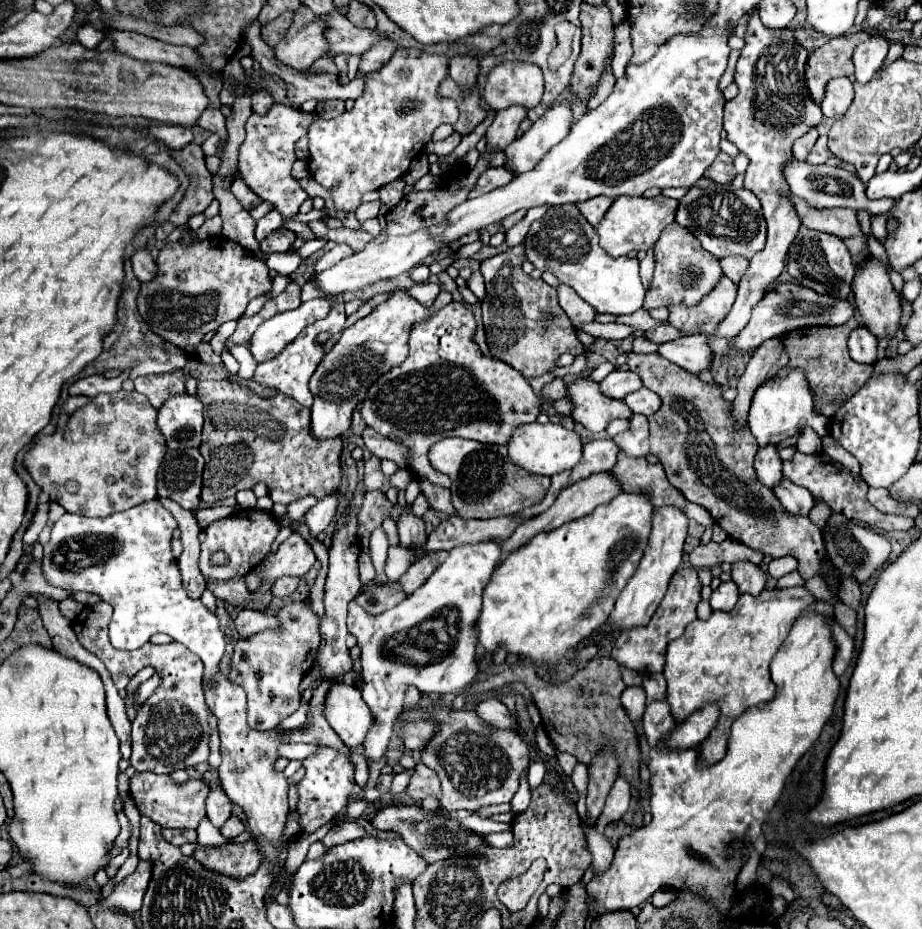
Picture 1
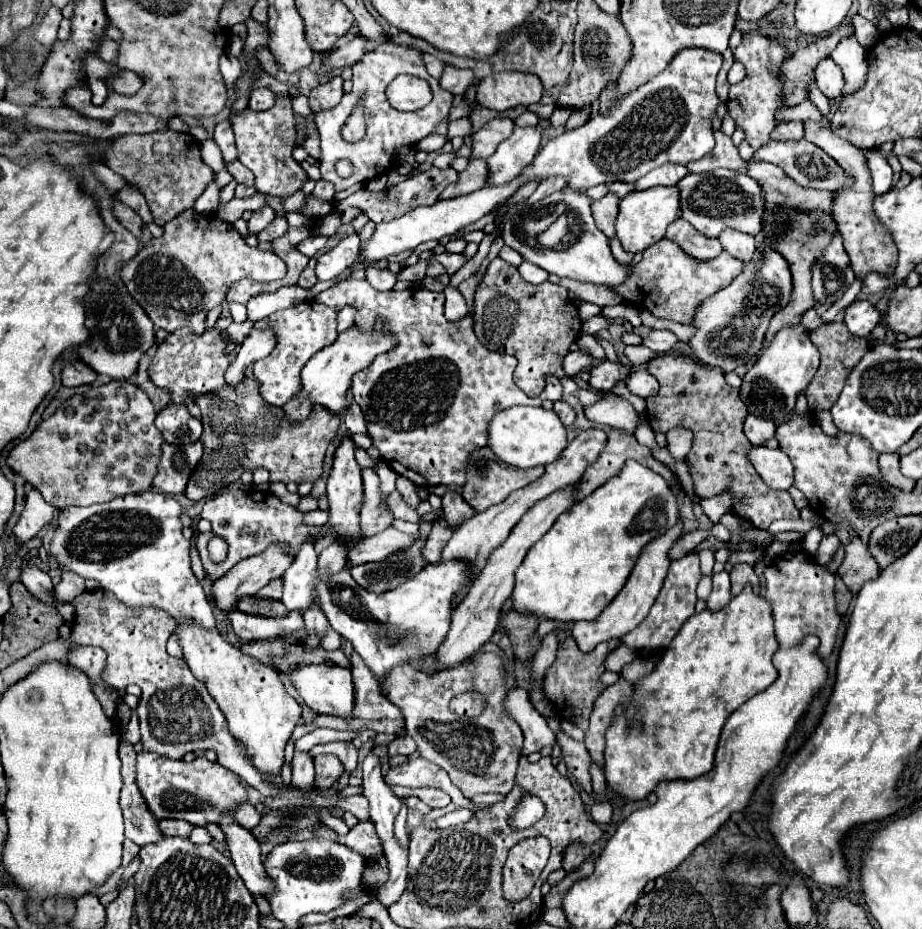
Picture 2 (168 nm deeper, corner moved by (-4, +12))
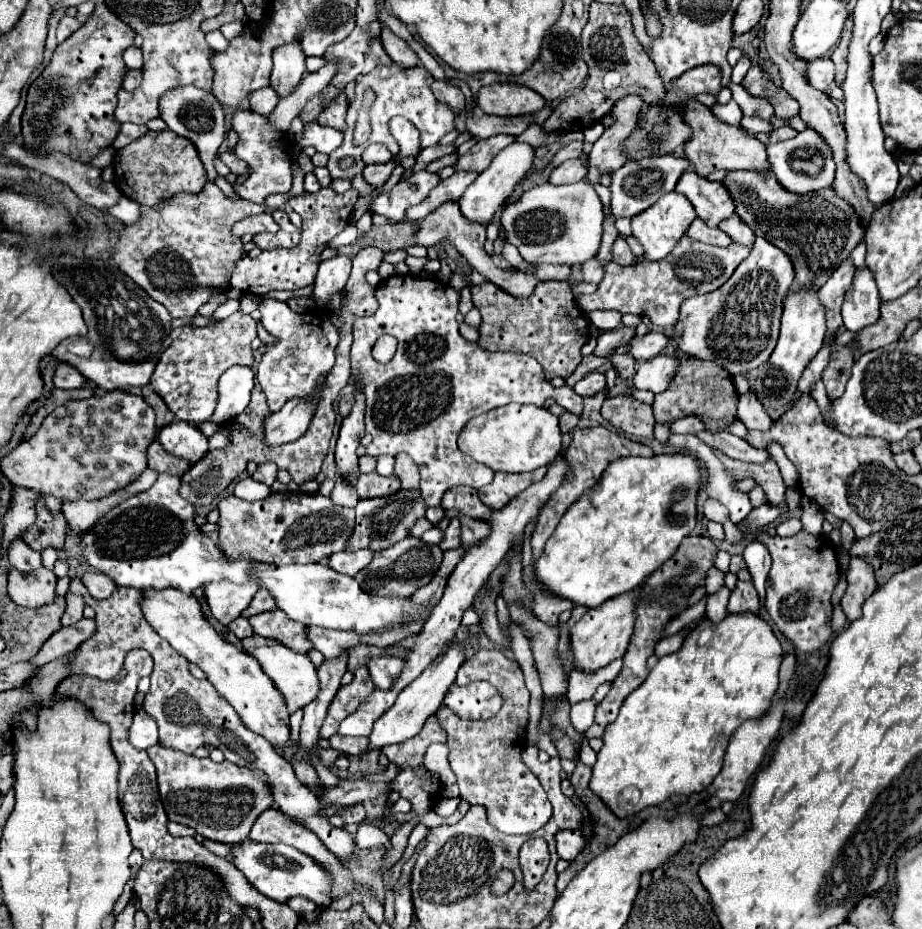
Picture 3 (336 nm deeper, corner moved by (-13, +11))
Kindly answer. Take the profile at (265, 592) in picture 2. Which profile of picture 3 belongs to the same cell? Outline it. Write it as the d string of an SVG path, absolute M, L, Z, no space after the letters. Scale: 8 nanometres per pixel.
M257 591L255 597L251 599L249 607L241 613L243 617L251 617L251 615L259 615L259 613L265 613L265 611L273 611L275 609L275 603L273 599L269 599L269 593L267 591Z

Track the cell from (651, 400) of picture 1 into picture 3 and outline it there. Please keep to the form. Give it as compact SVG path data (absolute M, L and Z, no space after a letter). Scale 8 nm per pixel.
M661 353L661 355L641 363L637 375L633 377L633 385L637 389L649 389L653 393L661 393L673 379L677 365L679 365L677 357Z

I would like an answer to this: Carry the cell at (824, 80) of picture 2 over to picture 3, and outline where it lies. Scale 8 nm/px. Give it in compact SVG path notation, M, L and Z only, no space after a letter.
M823 57L823 59L815 59L813 63L809 63L807 71L807 83L819 91L825 91L827 85L833 81L835 77L835 65L829 57Z

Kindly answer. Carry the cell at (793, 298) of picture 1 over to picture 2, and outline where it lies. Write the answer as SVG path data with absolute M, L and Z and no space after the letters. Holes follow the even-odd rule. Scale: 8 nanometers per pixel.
M774 250L764 252L764 264L760 266L756 280L754 262L750 262L746 270L742 270L742 274L732 282L732 286L726 286L724 290L720 290L720 294L714 294L712 298L708 298L708 302L704 302L704 306L700 306L694 322L698 332L690 340L696 358L708 366L722 368L724 372L732 372L740 364L754 362L762 350L762 340L770 318L788 304L790 294L792 274L788 262L784 262L784 258ZM754 308L758 308L760 314L754 314Z

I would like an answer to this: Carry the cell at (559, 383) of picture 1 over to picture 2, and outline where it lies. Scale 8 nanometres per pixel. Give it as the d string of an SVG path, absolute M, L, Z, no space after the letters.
M578 350L578 352L570 352L564 358L564 374L568 378L574 378L576 374L580 374L582 370L586 370L588 366L592 366L592 356L588 356L588 352Z

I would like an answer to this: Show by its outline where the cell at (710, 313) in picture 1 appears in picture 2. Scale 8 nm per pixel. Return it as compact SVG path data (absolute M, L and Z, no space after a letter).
M668 238L658 240L654 246L644 250L642 260L632 270L632 278L616 290L626 300L642 304L646 310L652 310L658 318L668 318L680 324L692 324L696 318L696 310L702 306L702 302L710 296L714 296L718 290L726 288L740 272L744 270L744 264L736 258L732 258L728 252L722 252L720 258L704 264L704 262L692 262L676 244L672 244Z

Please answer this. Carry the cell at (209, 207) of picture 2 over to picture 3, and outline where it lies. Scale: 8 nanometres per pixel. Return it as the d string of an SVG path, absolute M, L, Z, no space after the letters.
M183 85L183 87L175 87L175 89L169 89L165 91L161 97L159 97L159 117L167 123L167 127L189 139L197 153L199 153L199 159L207 171L207 177L209 181L215 181L217 177L217 171L213 167L213 159L217 157L217 151L221 147L221 143L225 141L227 137L227 129L225 129L225 113L223 113L223 107L221 103L217 103L215 95L211 95L209 91L203 91L195 85Z

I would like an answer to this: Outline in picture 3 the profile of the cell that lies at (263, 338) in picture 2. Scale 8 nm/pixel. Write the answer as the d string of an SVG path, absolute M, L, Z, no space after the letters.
M231 367L219 379L219 397L211 421L217 427L231 423L249 405L249 393L253 389L253 371L249 367Z

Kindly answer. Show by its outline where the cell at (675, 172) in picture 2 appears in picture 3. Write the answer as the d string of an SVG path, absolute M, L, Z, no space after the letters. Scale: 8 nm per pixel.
M661 155L661 157L643 157L643 159L629 159L617 171L611 173L611 213L615 219L619 217L635 217L657 203L657 199L675 189L677 179L689 167L685 157L675 155Z

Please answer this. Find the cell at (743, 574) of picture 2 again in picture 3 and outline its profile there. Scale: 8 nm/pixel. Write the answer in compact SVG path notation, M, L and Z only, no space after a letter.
M737 581L737 589L731 593L727 611L729 613L751 611L757 615L759 609L761 609L761 603L759 603L759 595L757 595L753 583L751 581Z

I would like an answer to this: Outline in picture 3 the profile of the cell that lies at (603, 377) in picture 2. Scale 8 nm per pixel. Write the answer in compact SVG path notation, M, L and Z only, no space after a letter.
M589 373L587 377L583 377L581 381L577 381L573 385L573 391L581 397L591 397L603 389L605 389L605 375L603 373Z

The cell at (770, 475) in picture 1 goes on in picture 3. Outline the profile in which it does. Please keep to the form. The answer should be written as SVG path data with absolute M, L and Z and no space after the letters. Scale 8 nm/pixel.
M749 391L745 395L739 395L739 403L737 403L737 419L747 427L747 429L757 429L757 431L767 431L773 421L771 417L765 413L763 405L759 403L759 399Z

